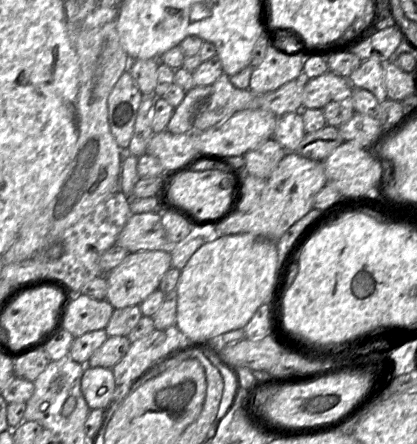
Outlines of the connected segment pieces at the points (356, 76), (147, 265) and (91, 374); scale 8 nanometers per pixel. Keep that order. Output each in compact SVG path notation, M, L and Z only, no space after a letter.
M364 60L347 78L353 88L371 92L379 103L388 99L384 83L384 64L379 60Z
M138 251L127 257L106 275L106 300L114 307L140 305L158 289L160 281L171 266L171 254L165 251Z
M86 367L81 379L81 391L92 409L102 409L113 401L116 388L112 369L103 367Z

